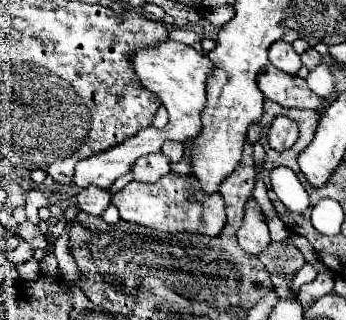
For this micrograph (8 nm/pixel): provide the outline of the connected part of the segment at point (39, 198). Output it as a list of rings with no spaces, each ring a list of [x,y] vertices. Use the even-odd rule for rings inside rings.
[[[26,190],[26,204],[24,204],[24,208],[26,208],[28,220],[38,224],[40,222],[38,210],[40,208],[48,208],[48,206],[50,206],[50,202],[46,200],[46,196],[40,190]]]

